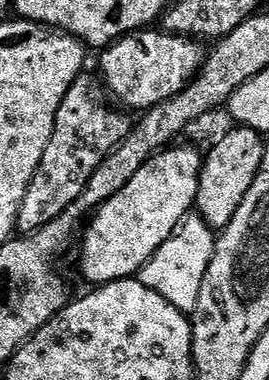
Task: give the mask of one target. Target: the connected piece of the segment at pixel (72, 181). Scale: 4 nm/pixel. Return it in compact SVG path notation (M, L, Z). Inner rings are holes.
M84 74L75 79L73 86L69 86L69 94L65 94L61 102L61 110L57 110L53 138L49 138L49 146L45 146L45 154L41 154L41 162L33 174L33 182L29 182L29 190L25 192L25 202L21 204L17 225L20 233L35 232L41 226L53 222L53 218L57 218L57 214L61 214L61 210L65 210L69 202L80 196L89 178L93 178L93 170L97 170L97 166L101 166L101 162L105 162L113 149L121 146L121 142L130 134L133 120L126 115L130 116L109 99L109 93L98 75Z

